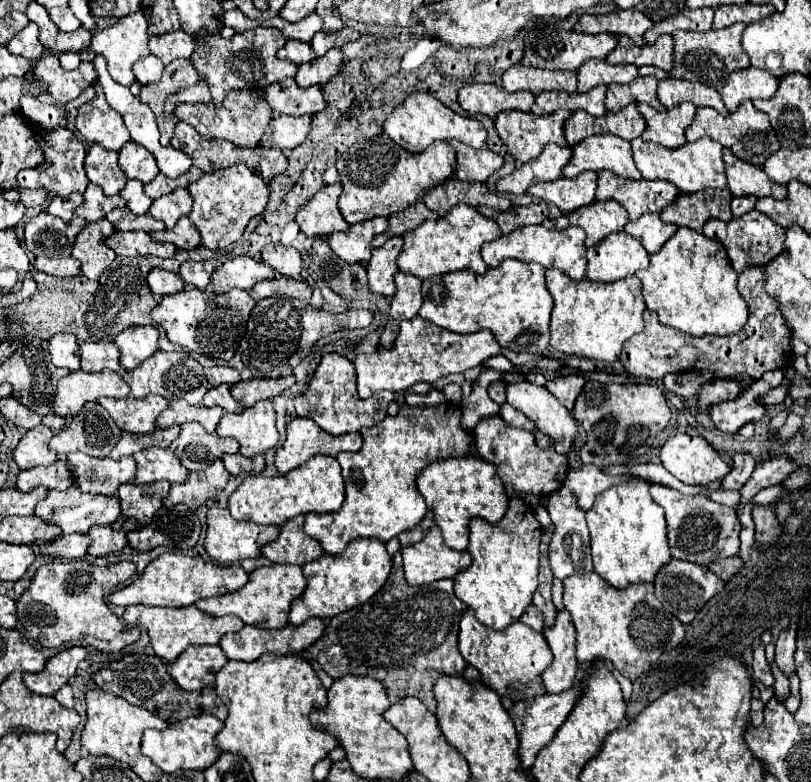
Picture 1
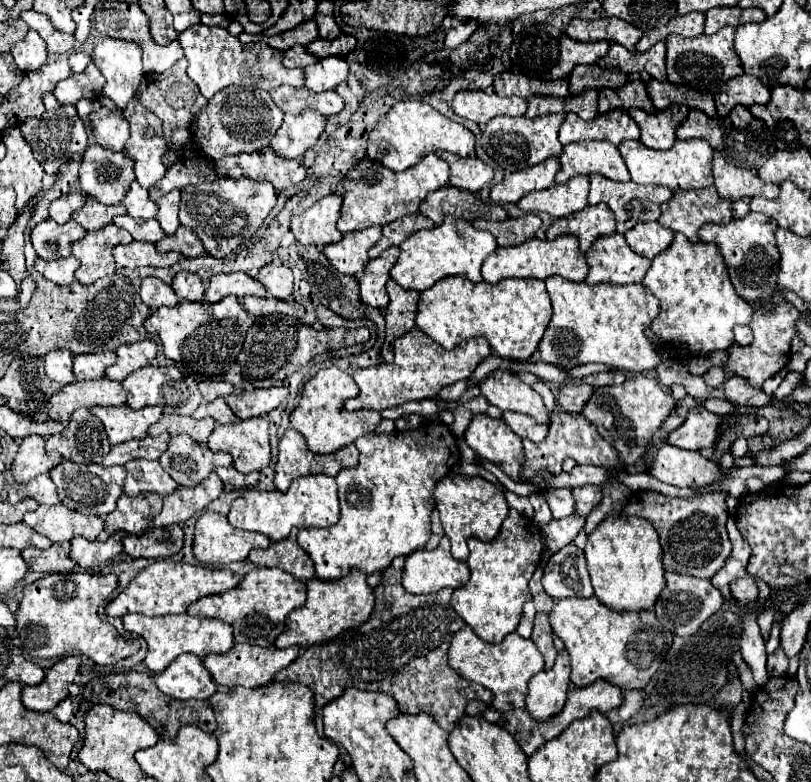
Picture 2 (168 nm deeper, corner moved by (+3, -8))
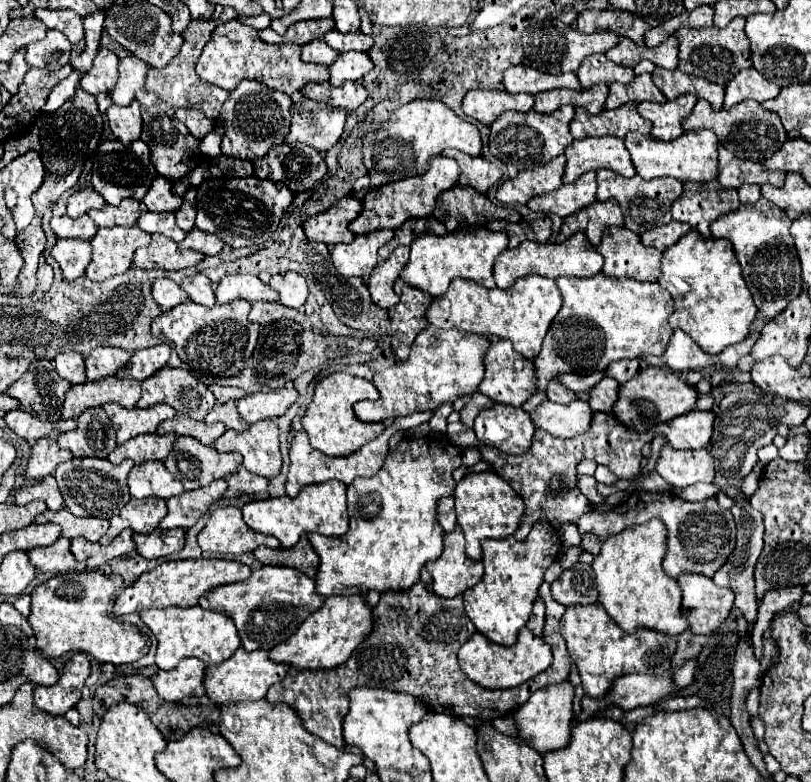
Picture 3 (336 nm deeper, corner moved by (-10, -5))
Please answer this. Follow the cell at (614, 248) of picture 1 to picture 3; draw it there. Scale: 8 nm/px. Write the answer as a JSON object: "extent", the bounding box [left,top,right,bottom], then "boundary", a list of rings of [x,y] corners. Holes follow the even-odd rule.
{"extent":[597,227,661,281],"boundary":[[[609,227],[603,233],[603,241],[597,251],[601,251],[605,263],[603,273],[611,277],[631,277],[637,281],[659,281],[661,277],[661,251],[641,245],[641,237],[625,227]]]}

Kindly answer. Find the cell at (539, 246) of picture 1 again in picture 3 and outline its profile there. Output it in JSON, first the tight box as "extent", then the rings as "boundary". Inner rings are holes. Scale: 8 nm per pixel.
{"extent":[495,233,603,289],"boundary":[[[575,233],[569,237],[569,241],[563,243],[533,243],[533,241],[523,241],[515,249],[505,249],[497,261],[495,261],[495,283],[499,289],[509,289],[517,279],[527,277],[527,275],[543,275],[543,277],[593,277],[601,273],[603,267],[603,257],[601,253],[589,245],[589,239],[585,233]]]}

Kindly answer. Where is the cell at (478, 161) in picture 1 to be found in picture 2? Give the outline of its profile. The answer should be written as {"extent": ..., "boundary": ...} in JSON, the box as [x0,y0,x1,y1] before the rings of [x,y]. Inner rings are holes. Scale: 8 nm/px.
{"extent":[436,152,494,192],"boundary":[[[436,152],[440,158],[444,158],[450,166],[450,184],[468,190],[468,192],[478,192],[484,184],[488,184],[494,178],[492,166],[482,162],[478,156],[456,156],[452,152]]]}

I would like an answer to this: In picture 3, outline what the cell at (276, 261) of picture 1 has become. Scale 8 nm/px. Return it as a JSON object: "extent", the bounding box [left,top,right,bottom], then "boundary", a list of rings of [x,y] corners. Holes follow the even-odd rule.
{"extent":[269,273,307,309],"boundary":[[[277,273],[271,277],[269,285],[279,293],[279,303],[285,307],[301,309],[307,301],[307,283],[299,273]]]}

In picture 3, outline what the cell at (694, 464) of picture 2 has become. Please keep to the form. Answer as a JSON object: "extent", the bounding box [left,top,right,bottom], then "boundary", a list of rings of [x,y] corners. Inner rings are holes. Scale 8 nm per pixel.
{"extent":[657,445,715,489],"boundary":[[[669,445],[661,447],[657,469],[669,485],[685,489],[695,483],[713,483],[715,479],[715,461],[709,449],[671,449]]]}

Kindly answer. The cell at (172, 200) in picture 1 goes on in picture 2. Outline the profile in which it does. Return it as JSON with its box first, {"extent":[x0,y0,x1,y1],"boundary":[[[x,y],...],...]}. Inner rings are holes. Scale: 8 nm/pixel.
{"extent":[156,190,180,234],"boundary":[[[172,190],[168,192],[166,196],[162,196],[158,200],[158,214],[156,214],[156,220],[160,222],[162,230],[166,234],[174,234],[180,226],[180,220],[178,220],[178,206],[180,206],[180,192],[178,190]]]}

